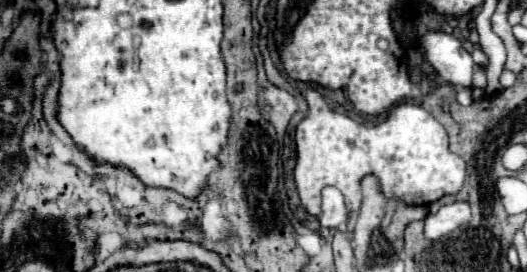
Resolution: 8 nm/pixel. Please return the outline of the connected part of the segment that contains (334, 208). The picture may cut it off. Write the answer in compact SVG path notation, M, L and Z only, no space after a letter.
M325 187L323 189L323 211L319 215L321 227L327 229L337 229L347 223L347 207L343 201L343 195L335 187Z

